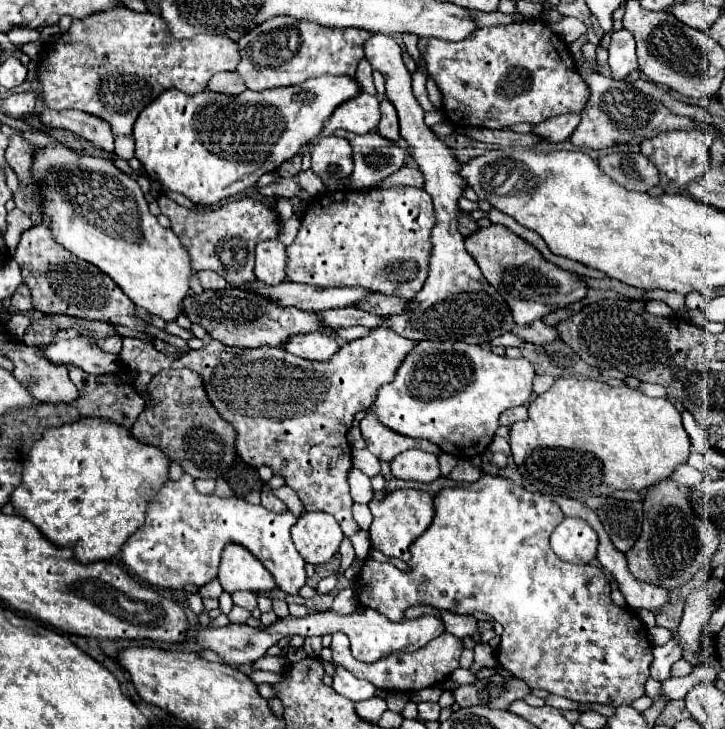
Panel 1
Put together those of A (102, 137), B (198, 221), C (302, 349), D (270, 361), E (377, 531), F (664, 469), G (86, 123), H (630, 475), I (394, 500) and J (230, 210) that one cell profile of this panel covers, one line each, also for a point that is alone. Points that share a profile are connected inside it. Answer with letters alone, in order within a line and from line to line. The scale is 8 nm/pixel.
A G
B J
C
D
E I
F H

